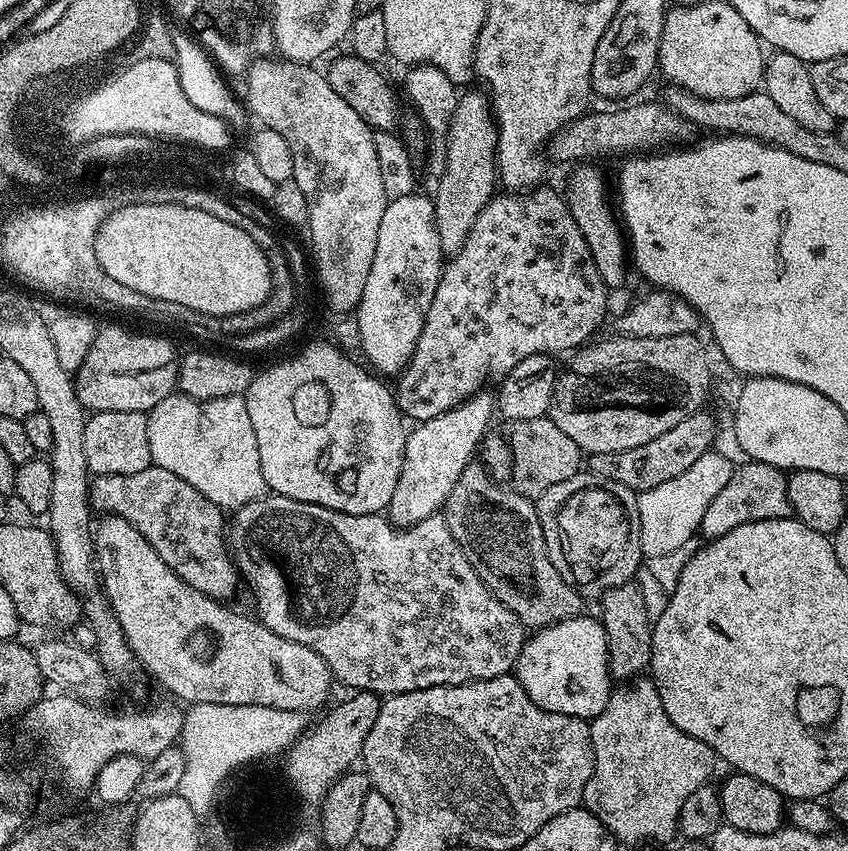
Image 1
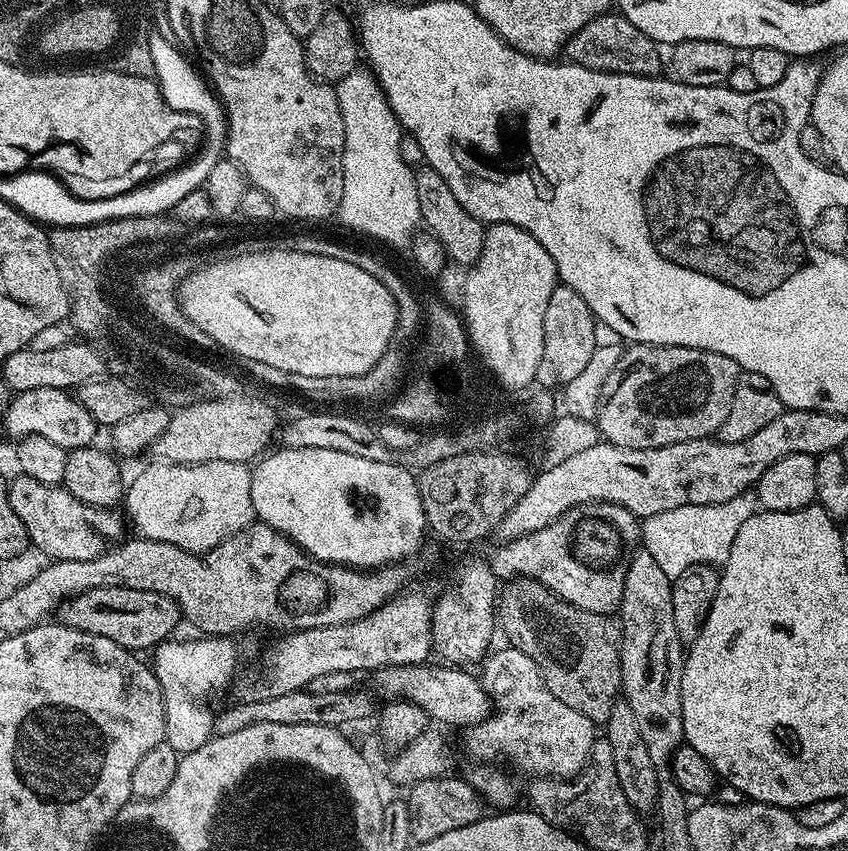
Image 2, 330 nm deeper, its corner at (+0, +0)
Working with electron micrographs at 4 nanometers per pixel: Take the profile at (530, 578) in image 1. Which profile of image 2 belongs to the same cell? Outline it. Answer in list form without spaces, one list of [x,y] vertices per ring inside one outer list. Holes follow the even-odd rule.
[[[518,576],[499,589],[498,624],[508,639],[505,641],[538,666],[542,682],[558,702],[586,714],[597,726],[608,721],[622,689],[620,649],[617,641],[608,637],[605,617],[558,598],[537,580]]]

